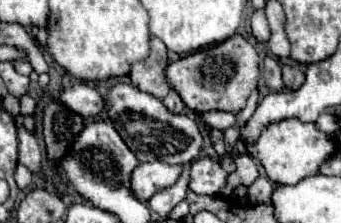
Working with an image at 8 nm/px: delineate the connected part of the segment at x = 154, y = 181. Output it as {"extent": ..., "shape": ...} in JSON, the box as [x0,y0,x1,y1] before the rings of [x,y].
{"extent":[131,163,183,201],"shape":[[[141,163],[131,175],[131,189],[141,201],[149,201],[155,193],[173,187],[183,173],[183,165],[167,165],[167,163]]]}

